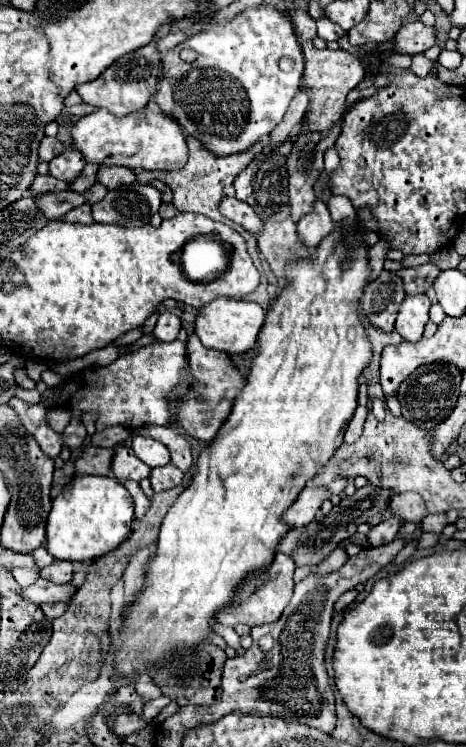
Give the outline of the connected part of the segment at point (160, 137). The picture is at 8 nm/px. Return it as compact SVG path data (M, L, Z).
M94 109L74 125L72 137L74 147L84 153L86 161L94 161L98 165L174 171L184 167L188 159L188 147L182 127L170 115L154 113L150 109L142 109L142 115L130 113L124 117L112 115L108 109Z

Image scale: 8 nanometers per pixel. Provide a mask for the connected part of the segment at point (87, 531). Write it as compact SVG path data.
M80 475L68 483L52 501L46 523L46 549L52 557L64 561L92 561L122 545L132 527L134 501L124 485L114 477Z

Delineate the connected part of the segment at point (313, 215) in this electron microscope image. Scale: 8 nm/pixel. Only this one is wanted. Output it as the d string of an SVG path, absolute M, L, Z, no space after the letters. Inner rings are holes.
M316 197L312 211L298 221L298 237L306 247L316 247L318 241L332 231L332 217L326 201Z

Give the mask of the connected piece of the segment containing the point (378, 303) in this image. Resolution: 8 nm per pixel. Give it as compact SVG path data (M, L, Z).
M382 271L378 279L374 279L360 303L362 303L362 313L370 319L370 323L374 327L380 327L382 331L392 331L394 329L394 319L398 313L398 307L402 303L402 299L406 297L404 293L404 283L400 281L400 277L392 271Z

